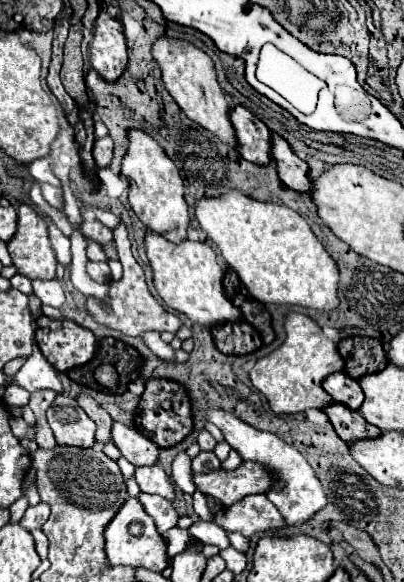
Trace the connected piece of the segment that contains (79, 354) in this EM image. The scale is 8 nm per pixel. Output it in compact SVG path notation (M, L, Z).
M45 315L35 321L35 341L57 371L85 365L97 351L97 339L89 329L67 319L53 321Z

